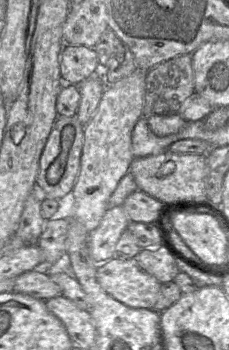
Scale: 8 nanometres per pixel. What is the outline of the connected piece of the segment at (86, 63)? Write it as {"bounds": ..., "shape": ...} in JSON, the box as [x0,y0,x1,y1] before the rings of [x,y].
{"bounds":[60,44,99,85],"shape":[[[65,44],[60,53],[60,76],[73,85],[80,85],[99,68],[94,48]]]}

